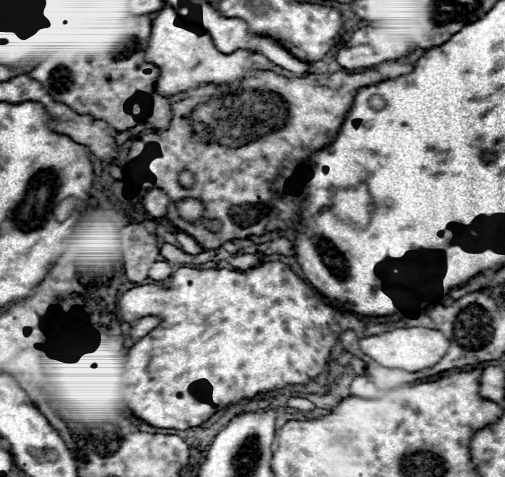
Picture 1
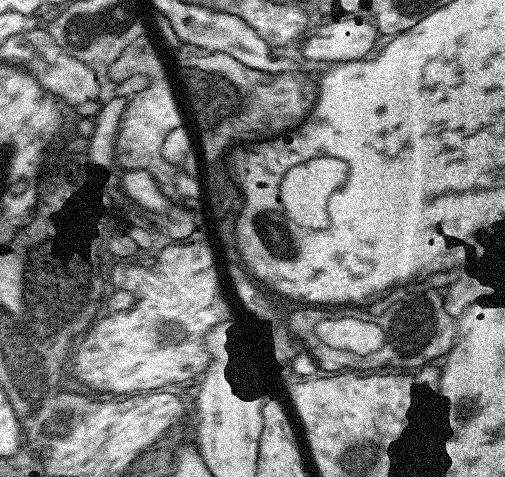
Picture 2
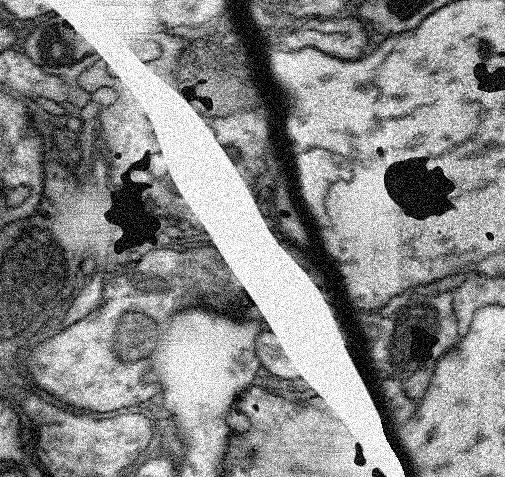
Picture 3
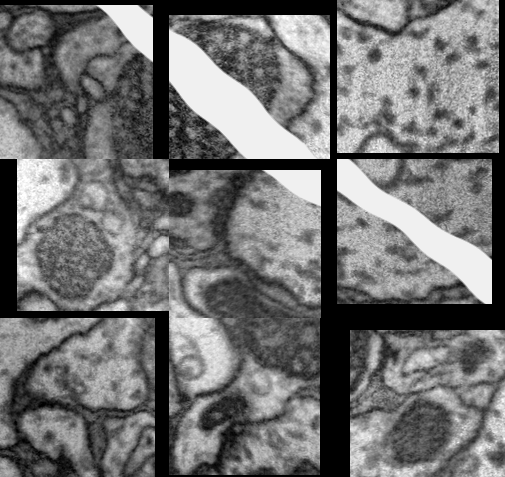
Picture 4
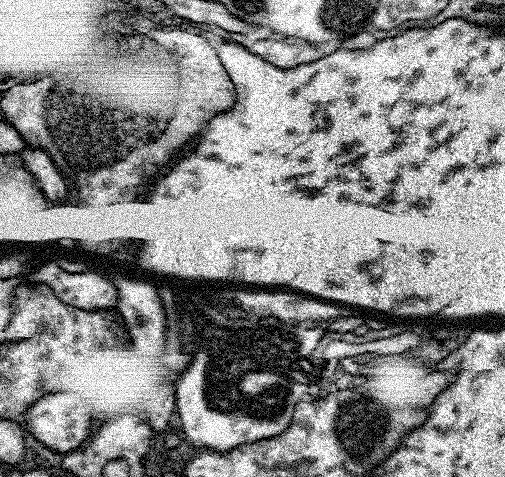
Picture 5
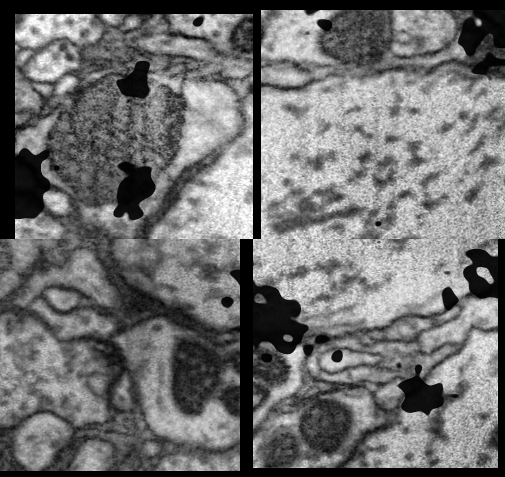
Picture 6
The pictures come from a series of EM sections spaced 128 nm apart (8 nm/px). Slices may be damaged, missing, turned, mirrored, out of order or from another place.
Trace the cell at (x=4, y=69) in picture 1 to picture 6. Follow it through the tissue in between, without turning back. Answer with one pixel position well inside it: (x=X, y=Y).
(x=51, y=63)

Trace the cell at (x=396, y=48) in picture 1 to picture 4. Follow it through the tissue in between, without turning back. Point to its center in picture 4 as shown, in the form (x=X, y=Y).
(x=379, y=7)

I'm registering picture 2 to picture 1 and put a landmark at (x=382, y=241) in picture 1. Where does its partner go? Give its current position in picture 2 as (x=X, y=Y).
(x=345, y=225)

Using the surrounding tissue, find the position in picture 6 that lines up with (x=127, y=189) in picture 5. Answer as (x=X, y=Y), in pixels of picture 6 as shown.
(x=148, y=219)

